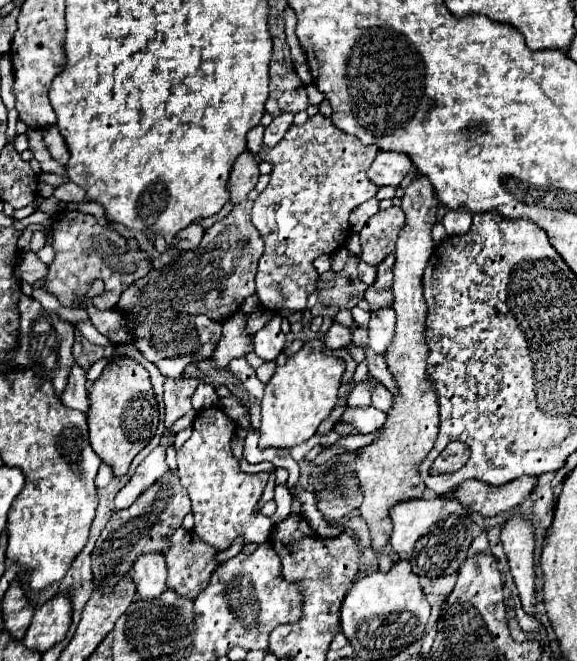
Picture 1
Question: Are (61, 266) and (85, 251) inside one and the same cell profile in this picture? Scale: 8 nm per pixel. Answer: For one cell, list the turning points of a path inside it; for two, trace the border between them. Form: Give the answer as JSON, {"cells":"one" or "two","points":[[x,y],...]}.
{"cells":"one","points":[[72,265]]}

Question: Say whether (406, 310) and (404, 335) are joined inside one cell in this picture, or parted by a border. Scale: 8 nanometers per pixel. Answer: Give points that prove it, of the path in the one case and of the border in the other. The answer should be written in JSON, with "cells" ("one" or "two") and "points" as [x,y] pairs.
{"cells":"one","points":[[403,323]]}

